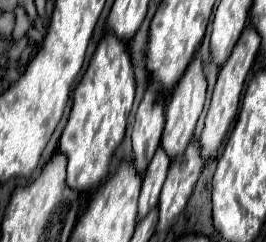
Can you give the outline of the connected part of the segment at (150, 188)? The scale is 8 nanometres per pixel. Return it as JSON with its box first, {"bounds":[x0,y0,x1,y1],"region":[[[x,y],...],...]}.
{"bounds":[139,147,171,219],"region":[[[159,147],[143,177],[143,187],[141,187],[141,197],[139,197],[139,219],[143,219],[149,213],[149,209],[153,209],[157,205],[169,163],[171,163],[171,159]]]}

